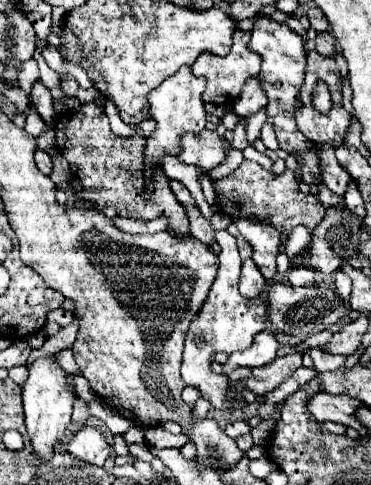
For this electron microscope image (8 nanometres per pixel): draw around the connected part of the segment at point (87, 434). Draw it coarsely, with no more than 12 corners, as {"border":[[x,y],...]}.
{"border":[[83,427],[67,451],[85,463],[103,467],[111,447],[93,427]]}

